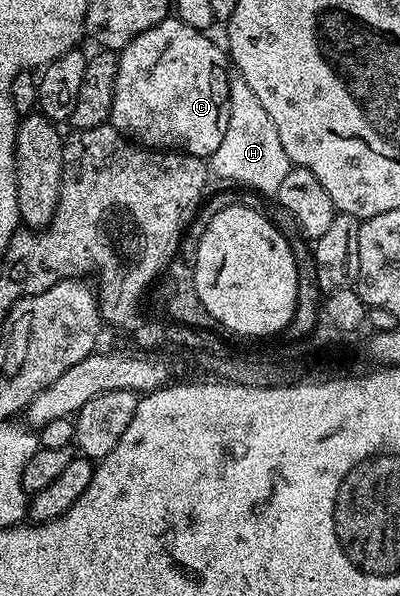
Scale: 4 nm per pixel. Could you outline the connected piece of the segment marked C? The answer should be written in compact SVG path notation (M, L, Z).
M170 16L155 28L149 28L147 32L133 38L131 44L120 51L117 60L115 96L111 100L108 125L146 148L164 148L169 152L184 152L197 158L212 159L215 148L223 144L231 112L231 59L209 37L206 31L191 28L183 24L180 18Z

